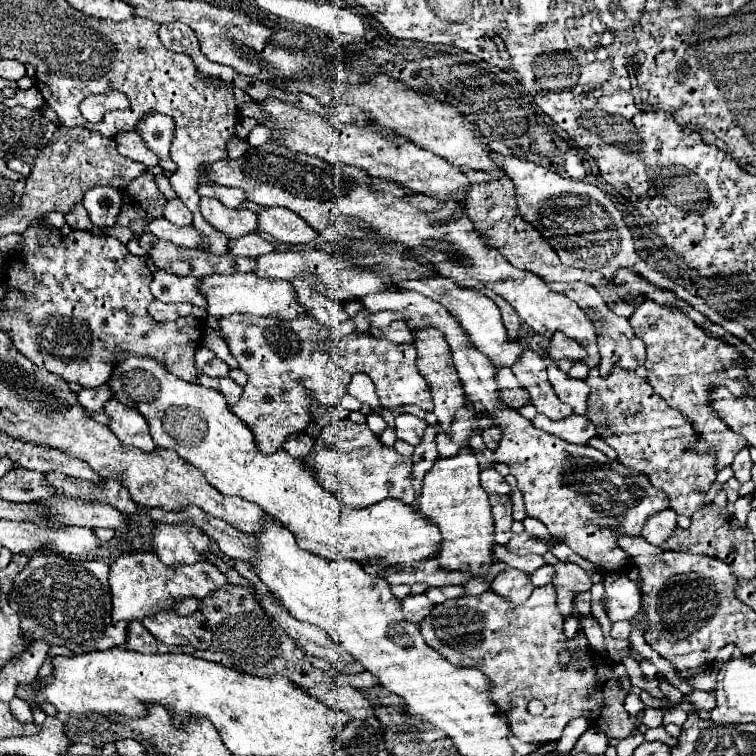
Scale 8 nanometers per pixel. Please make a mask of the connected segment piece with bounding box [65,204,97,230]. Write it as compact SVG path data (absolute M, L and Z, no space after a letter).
M81 204L75 206L69 214L65 214L65 220L73 230L97 230L93 228L93 224L89 224L89 216L85 214L85 208Z

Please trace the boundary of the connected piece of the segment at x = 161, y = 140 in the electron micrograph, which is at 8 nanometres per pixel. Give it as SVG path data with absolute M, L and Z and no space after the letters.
M145 114L139 124L135 126L135 132L141 136L145 145L159 158L159 166L167 172L175 172L177 166L169 158L171 140L175 134L175 122L167 114Z

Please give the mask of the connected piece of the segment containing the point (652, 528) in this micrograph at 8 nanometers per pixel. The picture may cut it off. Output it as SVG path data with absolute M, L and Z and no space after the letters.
M667 508L667 510L661 510L661 512L653 514L653 516L645 522L645 526L643 526L643 530L641 530L641 536L643 536L647 542L651 542L651 544L661 546L661 544L667 542L667 538L673 534L675 526L677 526L677 514L670 508Z

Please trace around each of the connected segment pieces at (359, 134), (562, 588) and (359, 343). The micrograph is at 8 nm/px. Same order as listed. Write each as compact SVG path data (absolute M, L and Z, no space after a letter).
M265 98L259 102L259 108L265 112L267 120L263 122L269 130L271 136L269 140L285 144L285 148L293 152L305 152L309 156L317 156L325 162L333 164L347 164L347 166L357 166L363 172L367 172L369 178L385 178L391 180L399 186L403 186L407 196L413 194L425 194L441 202L457 202L461 208L465 208L467 202L467 192L471 188L469 178L453 164L449 164L445 158L435 156L429 150L423 150L415 146L413 142L405 138L397 138L395 142L389 142L377 132L371 132L369 128L359 128L359 126L345 126L343 130L335 130L327 120L323 120L319 114L311 114L301 108L293 108L289 104L283 104L277 98Z
M545 554L543 556L545 562L551 562L555 569L555 577L552 584L557 591L557 602L559 602L559 610L563 612L563 616L571 614L571 608L573 608L573 600L577 594L583 594L583 592L589 592L591 590L591 578L589 574L573 563L565 563L557 560L555 556Z
M349 334L335 344L335 348L331 350L331 358L349 374L357 374L357 372L367 374L375 384L375 390L383 408L393 410L397 406L415 404L427 412L433 410L427 382L415 366L415 354L413 354L411 344L395 344L389 340L377 340L371 334Z

